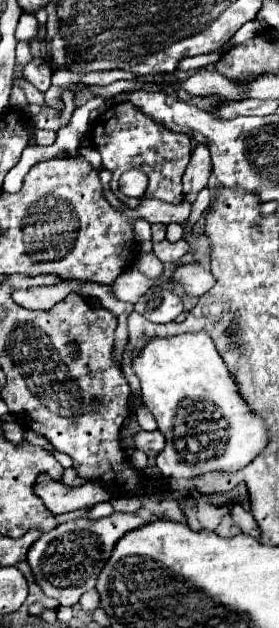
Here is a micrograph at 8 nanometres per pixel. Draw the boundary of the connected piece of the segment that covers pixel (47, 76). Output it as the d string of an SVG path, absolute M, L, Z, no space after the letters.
M33 58L25 68L23 68L23 76L41 92L45 92L51 86L51 68L43 58Z

